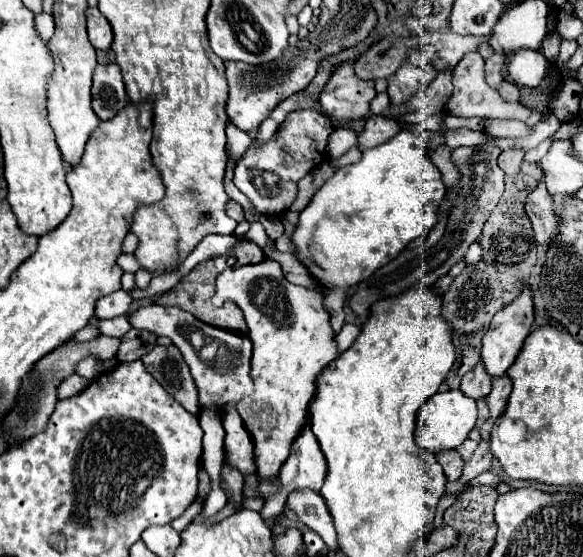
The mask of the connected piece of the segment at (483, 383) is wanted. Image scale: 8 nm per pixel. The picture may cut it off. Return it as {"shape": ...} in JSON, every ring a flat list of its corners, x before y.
{"shape":[[479,363,477,367,473,367,467,375,463,375,459,389,461,389,467,397,471,397,471,399,475,399,475,401,477,401,477,399,483,399,483,397,491,391,491,377,487,375,483,363]]}

